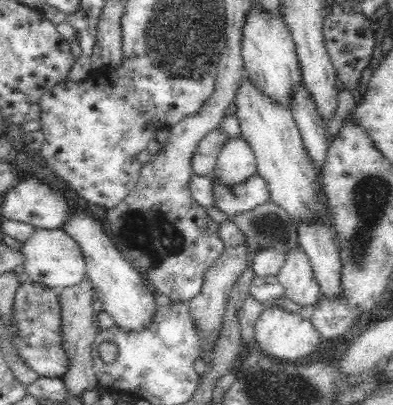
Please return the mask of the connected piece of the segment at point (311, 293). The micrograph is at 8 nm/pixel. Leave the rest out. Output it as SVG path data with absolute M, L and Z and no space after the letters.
M301 245L286 252L277 278L283 285L285 296L299 305L313 306L321 296L313 267Z

